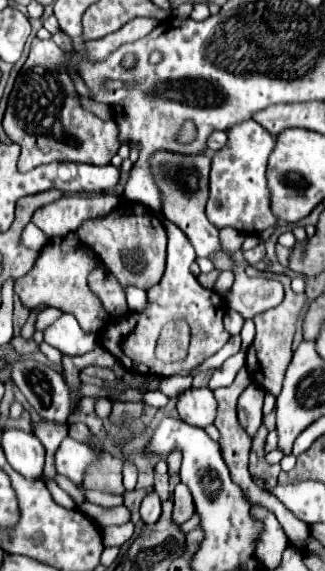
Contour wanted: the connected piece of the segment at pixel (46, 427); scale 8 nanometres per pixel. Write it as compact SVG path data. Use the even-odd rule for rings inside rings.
M39 422L33 424L33 434L41 440L41 444L47 450L47 462L45 462L45 476L53 478L55 476L55 468L53 468L53 454L57 450L57 446L63 442L63 438L67 438L67 424L59 424L59 422Z

